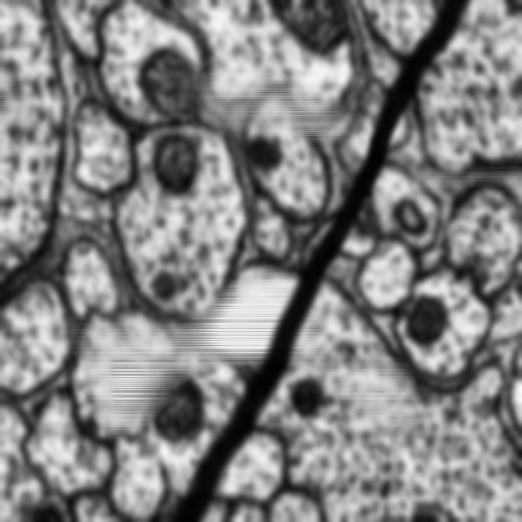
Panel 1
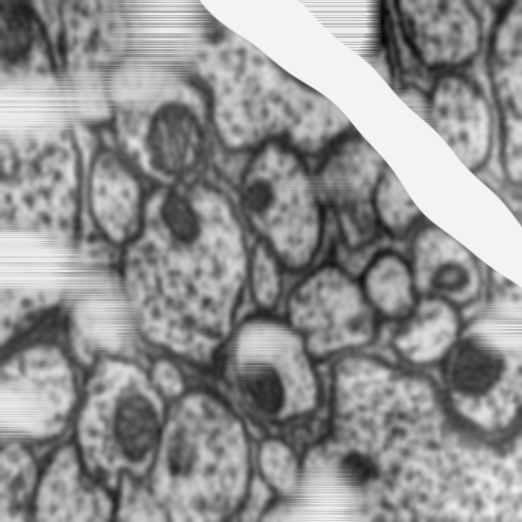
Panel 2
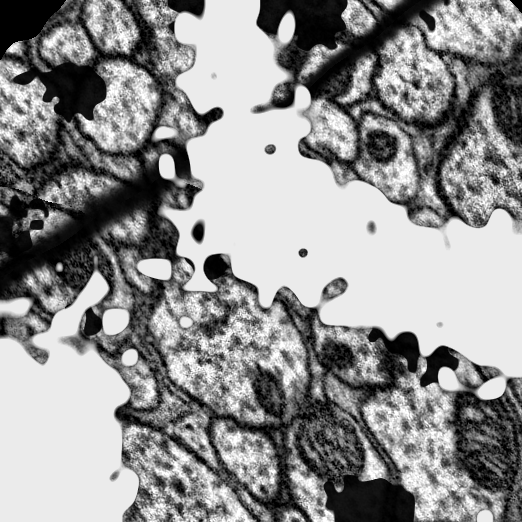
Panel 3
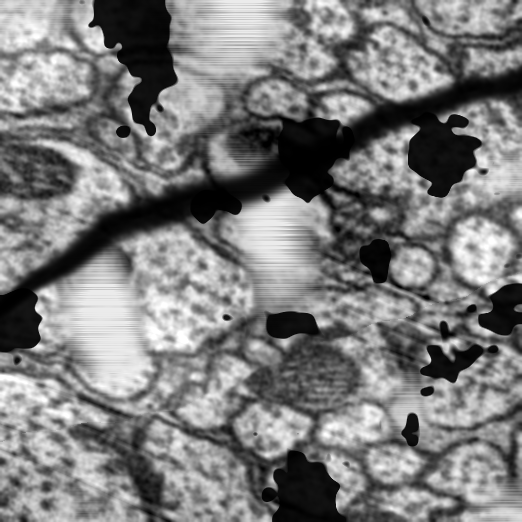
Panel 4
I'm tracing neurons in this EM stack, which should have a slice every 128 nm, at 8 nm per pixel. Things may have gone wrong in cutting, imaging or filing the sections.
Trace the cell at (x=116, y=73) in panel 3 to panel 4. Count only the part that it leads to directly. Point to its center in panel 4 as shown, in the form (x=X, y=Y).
(x=480, y=250)

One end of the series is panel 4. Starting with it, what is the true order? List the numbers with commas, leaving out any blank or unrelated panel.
4, 1, 2, 3

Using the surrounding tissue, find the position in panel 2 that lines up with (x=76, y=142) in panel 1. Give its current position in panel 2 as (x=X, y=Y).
(x=88, y=193)

